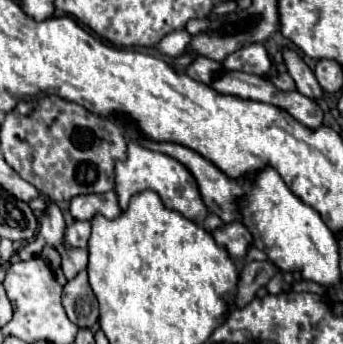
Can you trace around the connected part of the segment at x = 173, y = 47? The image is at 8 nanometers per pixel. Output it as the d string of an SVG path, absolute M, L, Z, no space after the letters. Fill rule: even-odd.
M175 30L175 32L167 34L161 42L157 42L153 48L165 56L177 56L177 54L185 52L189 38L191 38L191 34L187 30Z

